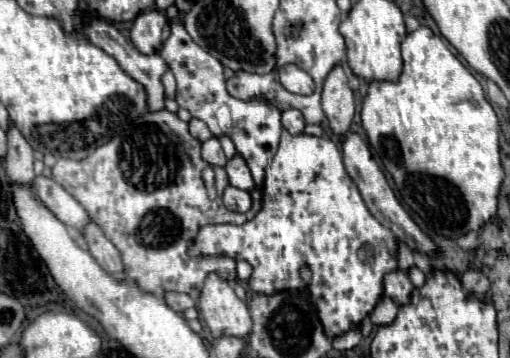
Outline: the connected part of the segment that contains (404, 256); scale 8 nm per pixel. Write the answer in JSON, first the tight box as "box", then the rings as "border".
{"box":[396,241,414,271],"border":[[[398,241],[396,261],[398,261],[398,267],[400,267],[402,271],[408,271],[408,269],[414,265],[414,259],[412,259],[412,249],[410,249],[408,245],[404,245],[402,241]]]}

